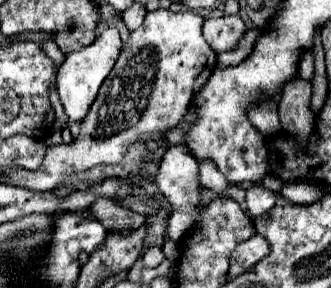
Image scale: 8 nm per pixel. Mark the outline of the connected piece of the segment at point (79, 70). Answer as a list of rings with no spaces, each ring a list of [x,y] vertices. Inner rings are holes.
[[[106,28],[102,34],[96,36],[94,44],[66,56],[66,60],[58,68],[56,90],[58,90],[58,96],[64,104],[64,110],[66,110],[70,120],[82,120],[88,114],[88,108],[94,102],[104,78],[110,74],[110,70],[114,68],[114,64],[120,56],[120,48],[122,48],[122,40],[120,40],[118,30]]]

